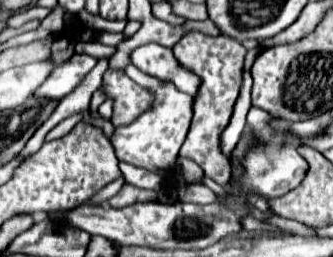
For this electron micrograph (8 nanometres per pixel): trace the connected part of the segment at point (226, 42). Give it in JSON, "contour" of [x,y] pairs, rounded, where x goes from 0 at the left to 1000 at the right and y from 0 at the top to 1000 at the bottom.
{"contour":[[[577,125],[577,132],[559,132],[517,195],[529,233],[553,265],[577,272],[583,288],[607,304],[601,358],[583,381],[583,467],[577,467],[565,537],[541,584],[541,607],[577,615],[613,654],[613,677],[625,693],[637,693],[661,724],[679,724],[697,685],[697,646],[691,646],[691,615],[661,576],[661,521],[685,490],[697,428],[703,428],[703,397],[721,366],[739,187],[721,163],[679,140],[619,140],[601,125]]]}

